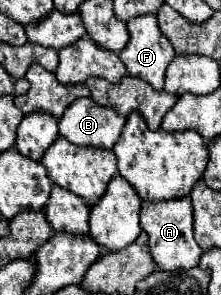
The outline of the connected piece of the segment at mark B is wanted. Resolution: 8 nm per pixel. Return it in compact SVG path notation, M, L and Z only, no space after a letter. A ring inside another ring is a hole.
M91 98L75 100L59 120L59 134L77 146L93 146L111 150L123 130L125 118L95 104Z

